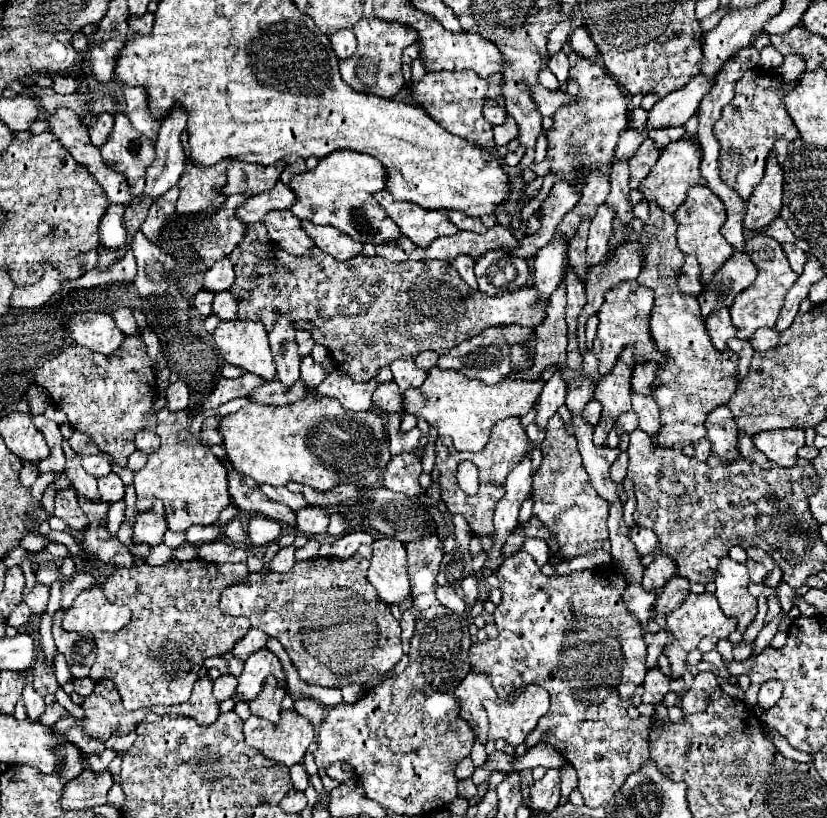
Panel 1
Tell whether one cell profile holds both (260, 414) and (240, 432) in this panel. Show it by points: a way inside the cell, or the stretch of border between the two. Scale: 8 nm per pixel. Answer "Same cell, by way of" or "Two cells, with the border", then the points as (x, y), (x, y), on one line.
Same cell, by way of (248, 421)

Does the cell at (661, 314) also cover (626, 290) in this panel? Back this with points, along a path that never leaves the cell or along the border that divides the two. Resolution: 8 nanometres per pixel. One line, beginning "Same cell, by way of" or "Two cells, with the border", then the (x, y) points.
Two cells, with the border (637, 280), (640, 285), (646, 286), (653, 291), (654, 302), (649, 322), (650, 337), (654, 340), (656, 349), (663, 354)

